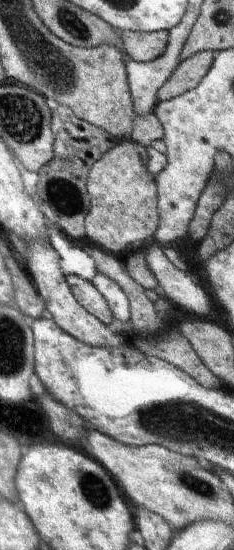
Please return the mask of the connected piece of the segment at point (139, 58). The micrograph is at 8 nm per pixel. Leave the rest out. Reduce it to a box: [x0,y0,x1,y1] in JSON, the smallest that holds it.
[119,31,169,63]

